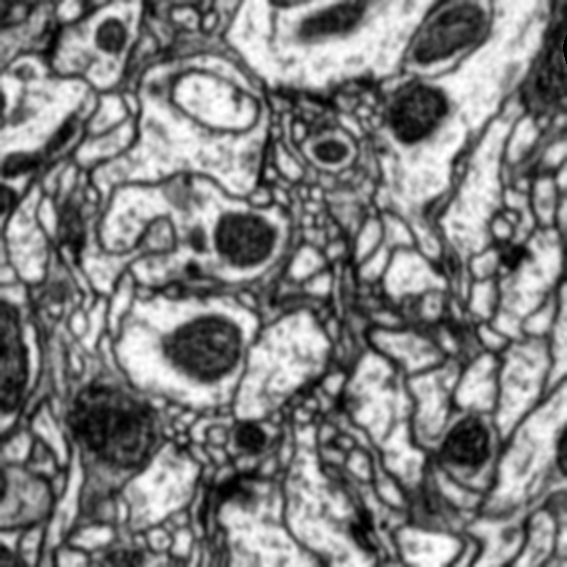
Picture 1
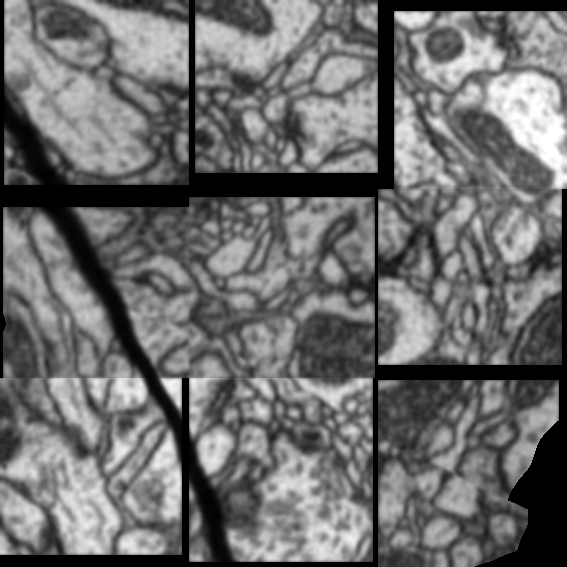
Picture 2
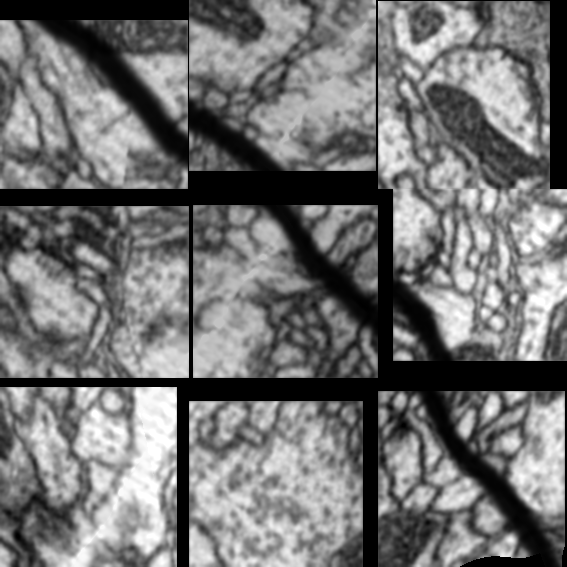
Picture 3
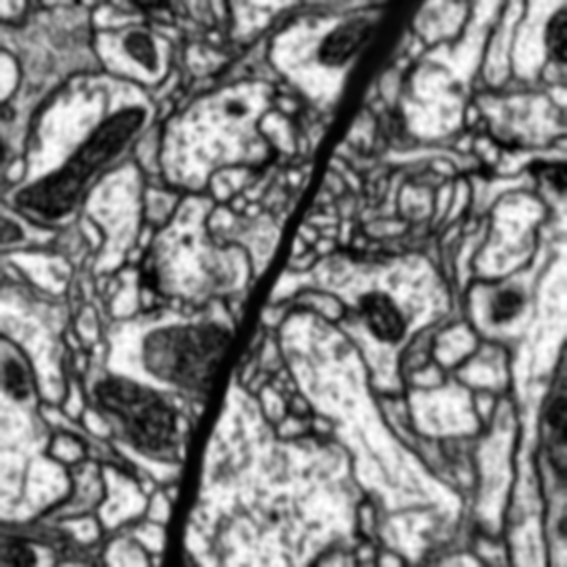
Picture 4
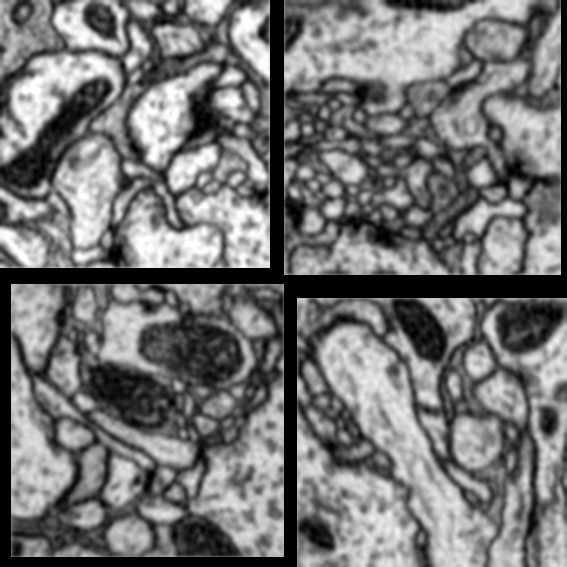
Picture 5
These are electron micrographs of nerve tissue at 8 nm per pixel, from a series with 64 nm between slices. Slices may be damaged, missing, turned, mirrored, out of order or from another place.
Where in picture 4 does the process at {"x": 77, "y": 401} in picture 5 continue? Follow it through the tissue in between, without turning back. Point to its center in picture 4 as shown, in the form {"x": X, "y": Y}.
{"x": 94, "y": 424}

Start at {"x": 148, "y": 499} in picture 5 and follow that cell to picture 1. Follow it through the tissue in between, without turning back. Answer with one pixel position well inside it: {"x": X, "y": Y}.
{"x": 95, "y": 536}

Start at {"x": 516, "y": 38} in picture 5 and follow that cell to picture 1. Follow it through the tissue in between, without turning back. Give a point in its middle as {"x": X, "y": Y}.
{"x": 458, "y": 25}

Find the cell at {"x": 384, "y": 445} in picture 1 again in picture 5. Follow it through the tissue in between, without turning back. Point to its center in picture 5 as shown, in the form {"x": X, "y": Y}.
{"x": 373, "y": 381}

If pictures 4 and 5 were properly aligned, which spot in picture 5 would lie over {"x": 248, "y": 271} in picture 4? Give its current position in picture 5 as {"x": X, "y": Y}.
{"x": 215, "y": 252}

